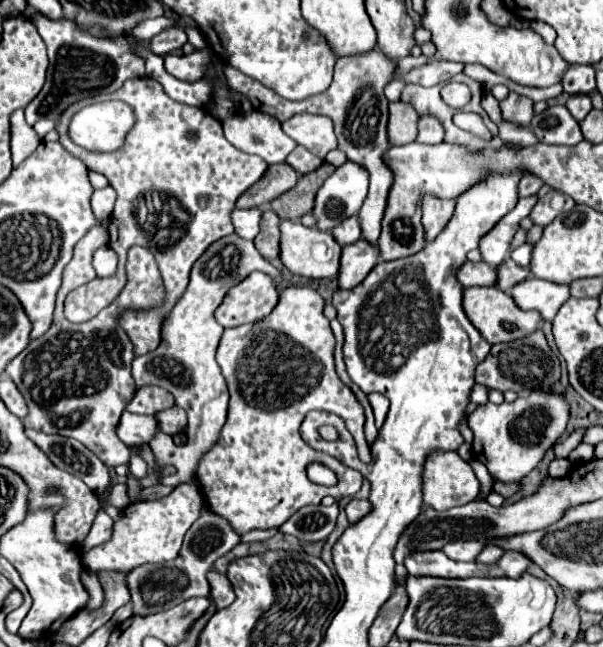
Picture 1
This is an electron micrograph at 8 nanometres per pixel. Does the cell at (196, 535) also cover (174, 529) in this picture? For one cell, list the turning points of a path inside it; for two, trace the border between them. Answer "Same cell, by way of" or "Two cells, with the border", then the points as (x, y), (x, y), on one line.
Two cells, with the border (126, 573), (129, 573), (133, 568), (145, 564), (163, 564), (163, 562), (178, 558), (185, 534), (195, 523), (195, 520), (199, 519), (205, 504)

